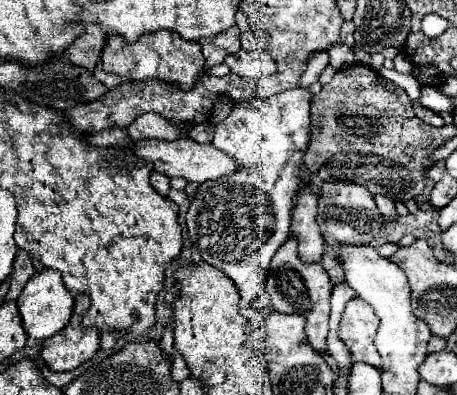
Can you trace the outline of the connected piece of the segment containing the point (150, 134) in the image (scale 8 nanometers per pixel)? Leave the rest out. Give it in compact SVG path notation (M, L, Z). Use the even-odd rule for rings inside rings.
M146 112L126 130L132 140L176 140L186 132L182 126L174 126L170 120L164 120L158 112Z

